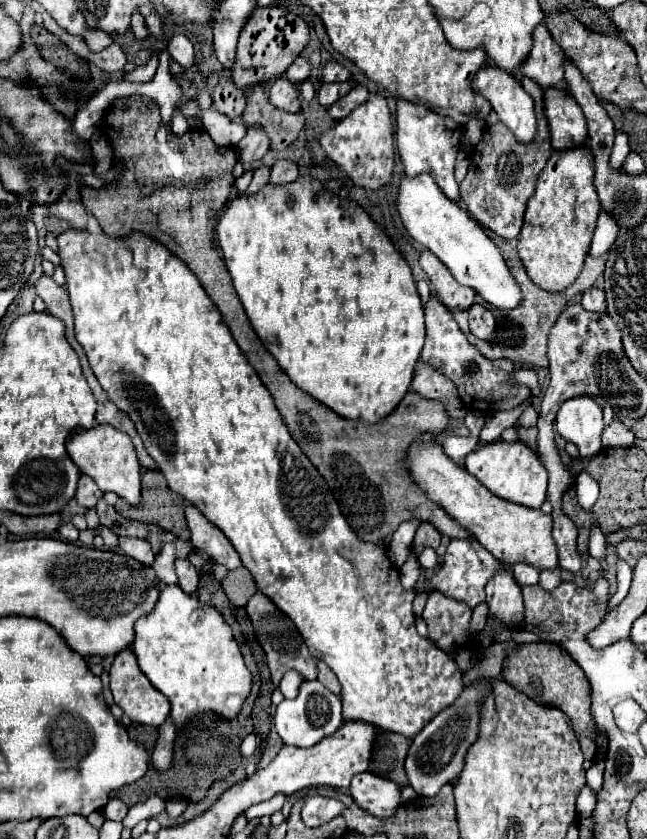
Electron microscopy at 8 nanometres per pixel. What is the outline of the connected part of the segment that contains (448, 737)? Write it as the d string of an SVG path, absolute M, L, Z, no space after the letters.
M485 679L475 681L471 687L467 687L461 697L453 703L453 707L443 709L411 743L407 759L405 759L405 773L409 779L409 785L421 795L421 797L435 797L441 785L451 783L463 765L465 749L475 741L477 737L477 725L479 725L479 713L477 703L481 697L481 689L487 687Z

